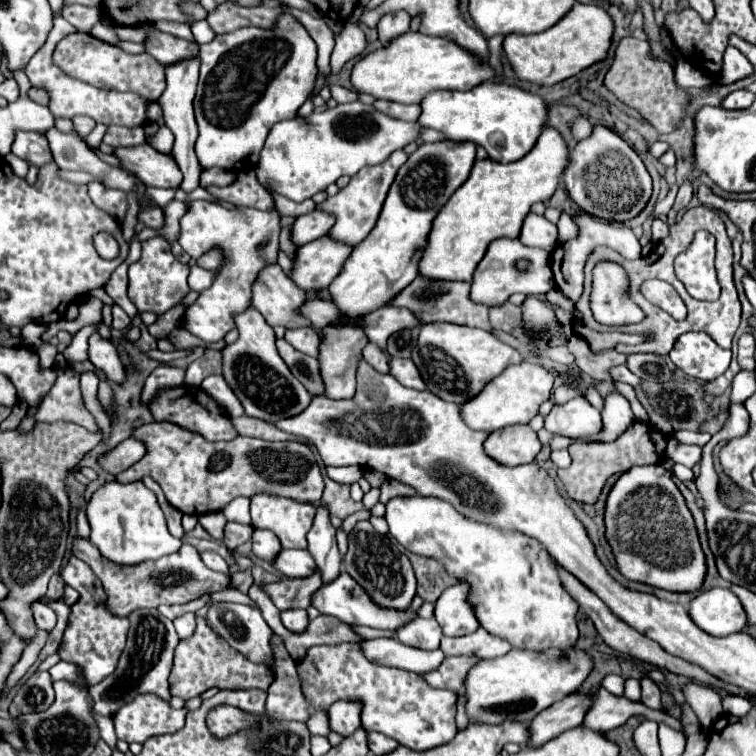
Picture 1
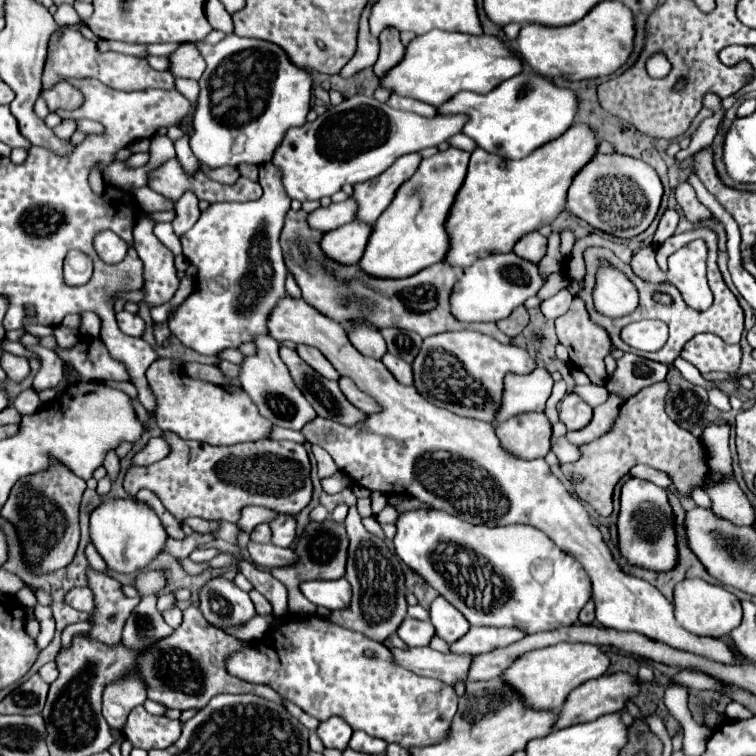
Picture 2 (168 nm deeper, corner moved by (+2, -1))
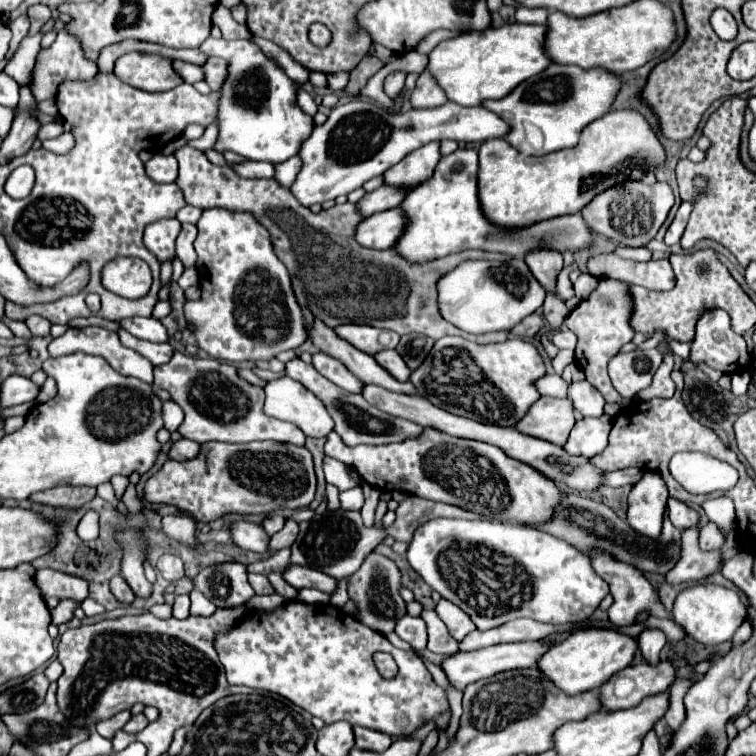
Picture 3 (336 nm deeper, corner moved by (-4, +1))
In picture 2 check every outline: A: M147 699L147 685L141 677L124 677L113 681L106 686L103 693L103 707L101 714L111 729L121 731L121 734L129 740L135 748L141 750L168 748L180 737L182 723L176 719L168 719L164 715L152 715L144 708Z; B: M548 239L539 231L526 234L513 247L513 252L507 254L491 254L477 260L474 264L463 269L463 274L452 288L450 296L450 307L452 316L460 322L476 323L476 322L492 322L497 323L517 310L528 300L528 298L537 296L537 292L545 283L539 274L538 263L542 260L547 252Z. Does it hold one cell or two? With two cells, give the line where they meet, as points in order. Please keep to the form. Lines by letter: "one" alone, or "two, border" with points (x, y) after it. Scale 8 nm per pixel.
A: two, border (143, 705), (138, 705), (127, 715), (121, 730)
B: two, border (513, 250), (523, 259), (537, 265)

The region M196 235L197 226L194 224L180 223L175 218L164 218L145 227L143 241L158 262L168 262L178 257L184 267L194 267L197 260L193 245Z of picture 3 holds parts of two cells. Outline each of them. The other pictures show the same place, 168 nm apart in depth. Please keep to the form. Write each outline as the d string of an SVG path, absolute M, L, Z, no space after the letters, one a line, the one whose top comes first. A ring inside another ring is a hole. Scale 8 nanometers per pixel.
M175 218L151 222L143 230L144 246L158 262L168 262L176 257L175 243L181 223Z
M181 223L181 229L175 243L176 257L182 261L184 267L196 265L197 254L194 250L194 239L197 235L197 226L191 223Z

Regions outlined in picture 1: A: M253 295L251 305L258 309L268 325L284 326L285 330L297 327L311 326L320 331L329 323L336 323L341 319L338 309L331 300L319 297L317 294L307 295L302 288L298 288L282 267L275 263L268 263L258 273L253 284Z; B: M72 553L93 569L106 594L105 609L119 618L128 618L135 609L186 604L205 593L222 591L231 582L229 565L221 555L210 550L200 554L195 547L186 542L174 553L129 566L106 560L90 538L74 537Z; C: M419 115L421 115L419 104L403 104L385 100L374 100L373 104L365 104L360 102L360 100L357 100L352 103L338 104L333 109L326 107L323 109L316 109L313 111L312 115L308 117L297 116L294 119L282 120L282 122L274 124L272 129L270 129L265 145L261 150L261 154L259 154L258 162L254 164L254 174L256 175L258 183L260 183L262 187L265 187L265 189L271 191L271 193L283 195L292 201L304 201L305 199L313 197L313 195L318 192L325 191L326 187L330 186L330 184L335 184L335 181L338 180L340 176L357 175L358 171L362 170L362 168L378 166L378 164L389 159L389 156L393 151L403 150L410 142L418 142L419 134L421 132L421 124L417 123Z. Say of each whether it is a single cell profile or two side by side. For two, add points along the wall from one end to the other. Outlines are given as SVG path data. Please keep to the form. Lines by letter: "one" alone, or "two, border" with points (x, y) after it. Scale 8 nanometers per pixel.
A: two, border (309, 295), (298, 311), (310, 325)
B: two, border (201, 554), (200, 558), (206, 567), (229, 576)
C: two, border (373, 104), (378, 111), (391, 115), (394, 118), (416, 122)

